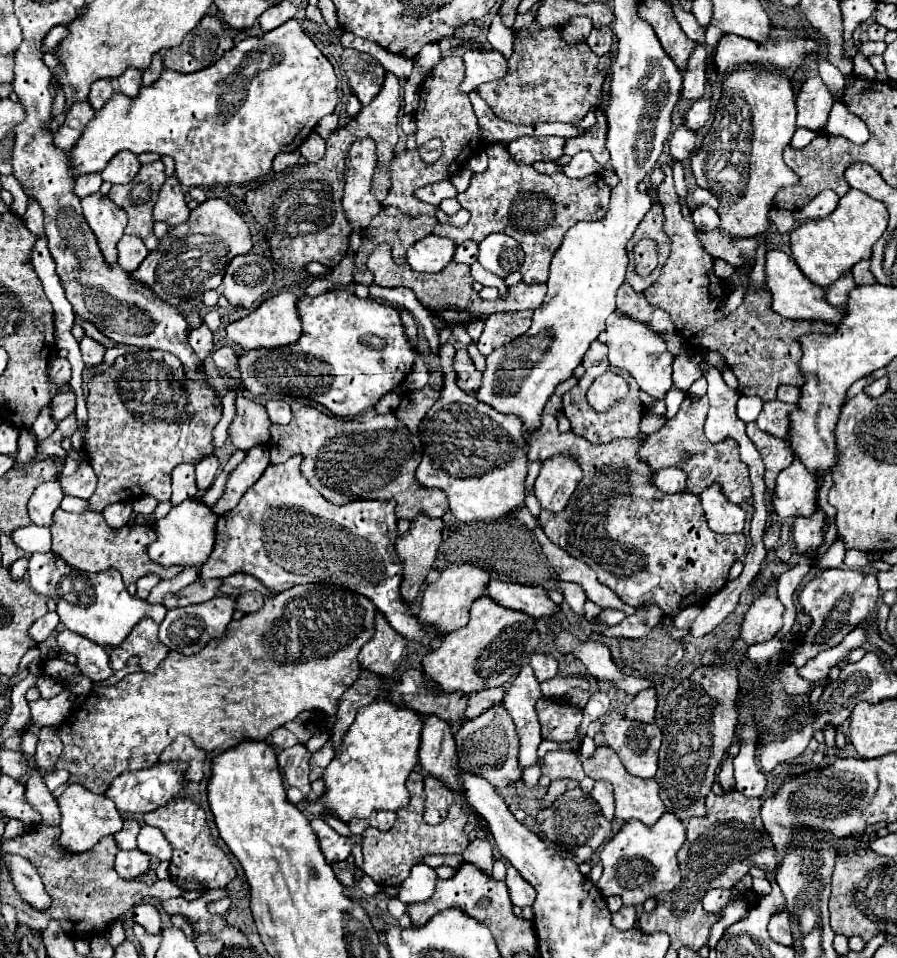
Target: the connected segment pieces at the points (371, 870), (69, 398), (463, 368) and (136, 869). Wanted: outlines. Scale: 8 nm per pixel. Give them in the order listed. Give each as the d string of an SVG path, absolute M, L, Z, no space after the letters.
M412 771L406 787L410 791L410 803L396 811L396 823L390 831L376 831L368 827L362 833L362 853L364 853L364 863L362 871L374 879L376 885L380 887L400 887L402 881L410 875L412 865L420 863L424 855L460 855L468 847L468 833L464 833L464 825L468 823L468 813L462 801L454 801L452 809L448 811L446 819L438 825L428 825L422 821L422 783L420 783L420 773Z
M66 385L66 387L62 389L62 393L52 399L52 417L54 417L56 421L60 421L60 419L68 417L68 415L74 411L74 407L76 407L76 395L74 395L72 387Z
M466 347L456 349L456 355L454 355L454 371L456 371L456 385L460 389L474 391L480 385L482 373L476 371L476 367L474 367L474 363L472 363Z
M140 849L116 853L116 871L124 879L138 879L148 869L148 863L150 863L150 857Z

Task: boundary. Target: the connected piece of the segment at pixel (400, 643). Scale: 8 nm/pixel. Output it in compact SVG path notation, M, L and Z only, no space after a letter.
M380 613L376 615L374 629L374 637L360 649L358 663L370 673L390 677L404 661L406 639L396 633Z

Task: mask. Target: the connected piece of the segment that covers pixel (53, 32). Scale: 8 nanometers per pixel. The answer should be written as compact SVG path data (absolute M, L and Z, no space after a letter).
M62 25L52 27L52 29L46 33L46 37L44 37L44 49L46 49L46 51L54 51L56 45L58 45L66 35L68 35L68 29L66 29L66 27L62 27Z

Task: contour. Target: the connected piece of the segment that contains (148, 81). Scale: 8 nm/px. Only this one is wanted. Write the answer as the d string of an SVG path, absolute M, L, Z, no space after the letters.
M156 53L154 57L152 57L152 65L144 71L144 77L142 77L142 83L144 85L152 85L158 77L160 77L160 73L162 73L162 57Z

